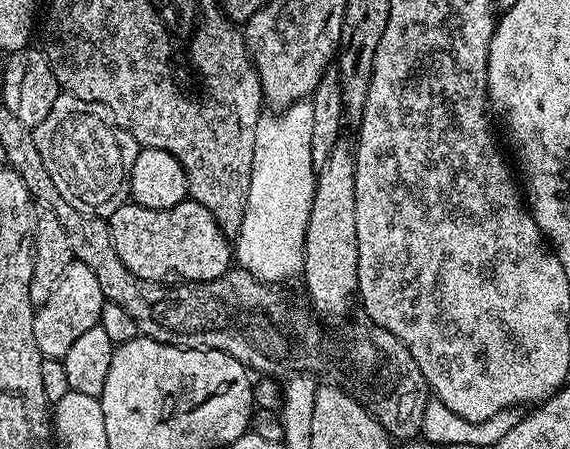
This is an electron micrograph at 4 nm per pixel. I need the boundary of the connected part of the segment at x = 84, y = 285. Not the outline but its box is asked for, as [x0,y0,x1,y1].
[32,265,104,358]

